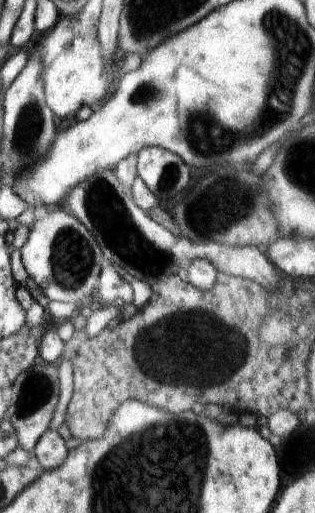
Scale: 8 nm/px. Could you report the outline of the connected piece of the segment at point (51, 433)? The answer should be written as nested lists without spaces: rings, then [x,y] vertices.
[[[47,430],[35,444],[33,453],[39,459],[42,472],[58,468],[66,459],[69,450],[57,430]]]

